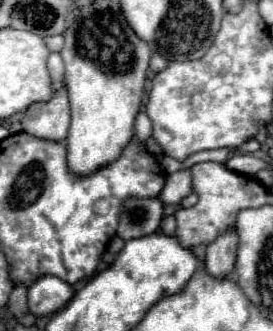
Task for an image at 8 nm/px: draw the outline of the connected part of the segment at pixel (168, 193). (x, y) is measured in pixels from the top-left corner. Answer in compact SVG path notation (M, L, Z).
M181 169L179 173L167 175L165 187L161 189L159 197L165 201L165 205L179 205L181 199L185 199L191 193L191 175L189 169Z

